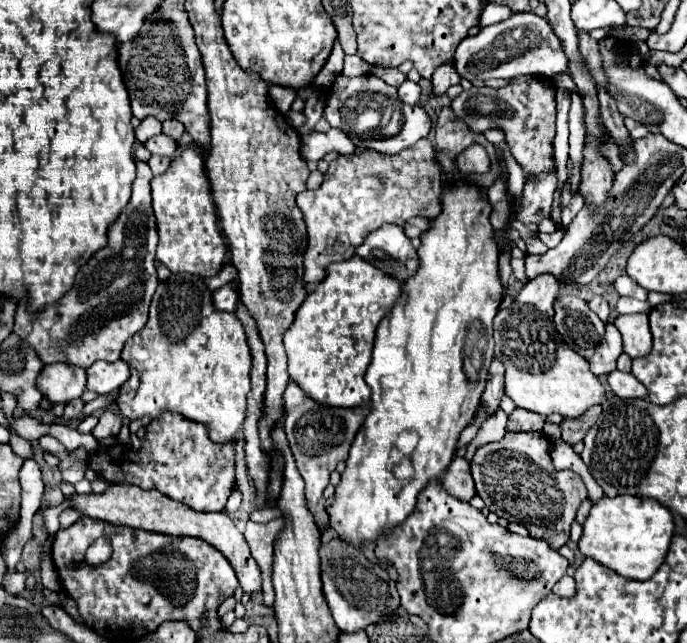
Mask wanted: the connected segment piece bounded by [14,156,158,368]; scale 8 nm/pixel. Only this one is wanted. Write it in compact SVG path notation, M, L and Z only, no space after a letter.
M134 156L134 164L136 164L136 168L138 168L138 176L136 176L136 180L134 180L134 184L132 184L132 196L130 196L130 202L126 204L126 208L124 208L124 210L120 212L120 216L116 218L114 226L110 226L110 228L108 228L108 244L106 244L106 248L98 250L98 252L90 258L90 262L86 262L86 266L82 266L82 268L78 270L78 274L76 274L76 278L74 278L74 286L72 286L72 288L70 288L70 290L62 296L62 300L58 300L58 302L54 302L54 304L48 304L48 306L46 306L46 308L42 308L40 312L38 312L38 310L36 310L36 312L28 310L28 302L26 302L26 300L20 300L20 302L18 302L14 332L16 332L20 338L26 338L26 340L30 342L30 346L34 346L34 350L38 352L38 356L42 358L42 362L44 362L44 364L54 364L54 362L72 362L74 366L88 368L88 366L92 366L96 360L116 362L116 360L120 358L120 352L122 352L124 342L126 342L132 334L136 334L138 330L142 330L142 328L144 328L144 324L146 324L146 320L148 320L148 306L150 306L150 300L152 300L154 290L156 290L156 286L158 286L158 276L156 276L156 258L154 258L156 244L158 244L158 234L156 234L156 218L154 218L154 212L152 212L152 196L150 196L150 180L152 180L152 176L154 176L154 174L152 174L150 166L148 166L146 162L136 160L136 156Z

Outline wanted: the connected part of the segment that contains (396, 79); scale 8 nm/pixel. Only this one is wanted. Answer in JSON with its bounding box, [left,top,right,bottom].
[378,68,406,86]

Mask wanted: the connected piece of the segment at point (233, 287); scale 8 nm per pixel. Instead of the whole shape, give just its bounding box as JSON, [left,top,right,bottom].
[214,280,240,312]

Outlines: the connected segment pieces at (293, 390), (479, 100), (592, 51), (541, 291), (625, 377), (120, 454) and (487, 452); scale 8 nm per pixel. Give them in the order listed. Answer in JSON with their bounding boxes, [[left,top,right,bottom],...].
[[284,380,370,504],[452,76,556,178],[578,30,604,84],[494,274,606,418],[608,370,648,400],[88,412,234,512],[472,432,588,550]]

